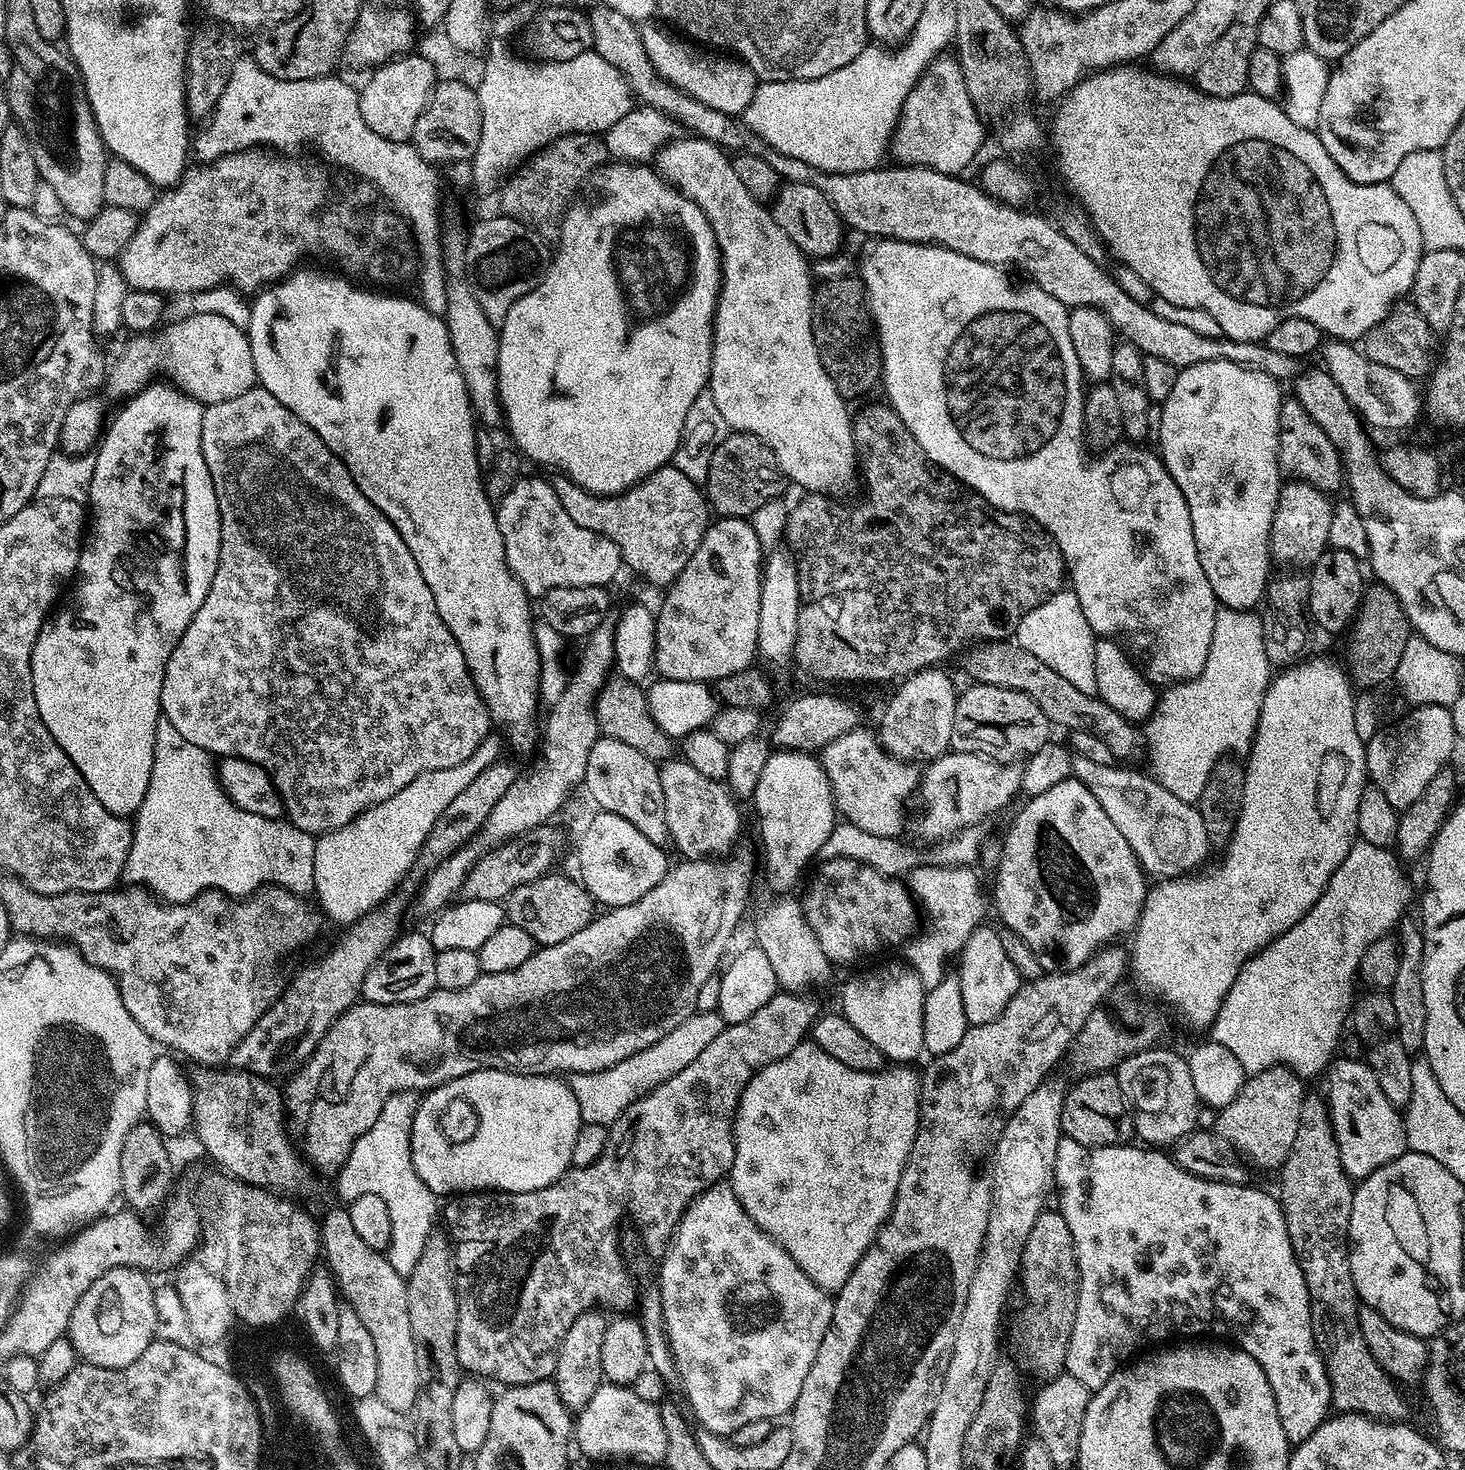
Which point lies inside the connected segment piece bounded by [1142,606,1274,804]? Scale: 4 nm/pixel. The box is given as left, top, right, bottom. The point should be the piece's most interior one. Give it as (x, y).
(1196, 724)

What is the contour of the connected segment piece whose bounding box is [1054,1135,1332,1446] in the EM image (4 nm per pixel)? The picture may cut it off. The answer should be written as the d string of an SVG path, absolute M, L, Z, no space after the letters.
M1062 1135L1058 1142L1054 1188L1056 1192L1060 1191L1058 1210L1062 1218L1066 1218L1066 1226L1070 1226L1070 1234L1074 1234L1074 1254L1080 1275L1078 1306L1074 1310L1074 1330L1070 1330L1070 1346L1066 1350L1064 1372L1078 1378L1082 1386L1095 1390L1106 1386L1108 1379L1119 1372L1125 1362L1131 1361L1137 1355L1135 1352L1139 1348L1144 1348L1155 1340L1168 1340L1171 1336L1192 1338L1195 1337L1192 1336L1195 1332L1213 1332L1216 1335L1213 1337L1227 1338L1235 1342L1243 1352L1250 1354L1250 1358L1254 1358L1254 1362L1258 1362L1258 1366L1262 1366L1274 1390L1274 1402L1278 1406L1278 1419L1282 1422L1282 1431L1285 1432L1289 1445L1300 1444L1306 1438L1310 1438L1310 1434L1314 1434L1314 1430L1318 1430L1318 1426L1322 1426L1322 1422L1328 1419L1332 1408L1332 1390L1324 1360L1314 1342L1306 1278L1302 1278L1302 1266L1298 1266L1296 1255L1290 1246L1290 1234L1286 1230L1286 1218L1280 1208L1279 1199L1273 1193L1271 1196L1260 1188L1251 1188L1251 1183L1248 1182L1228 1184L1225 1180L1207 1180L1190 1174L1181 1164L1177 1164L1169 1153L1168 1156L1164 1153L1167 1151L1157 1150L1152 1146L1131 1146L1132 1144L1127 1142L1091 1148L1079 1145L1066 1135Z

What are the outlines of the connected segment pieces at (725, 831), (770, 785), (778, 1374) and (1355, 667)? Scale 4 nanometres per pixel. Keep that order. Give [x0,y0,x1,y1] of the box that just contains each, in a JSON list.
[[659,758,740,860],[750,750,838,894],[658,1182,833,1437],[1346,583,1412,691]]

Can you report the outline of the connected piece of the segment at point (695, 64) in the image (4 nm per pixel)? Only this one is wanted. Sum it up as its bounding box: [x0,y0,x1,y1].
[640,22,758,118]

